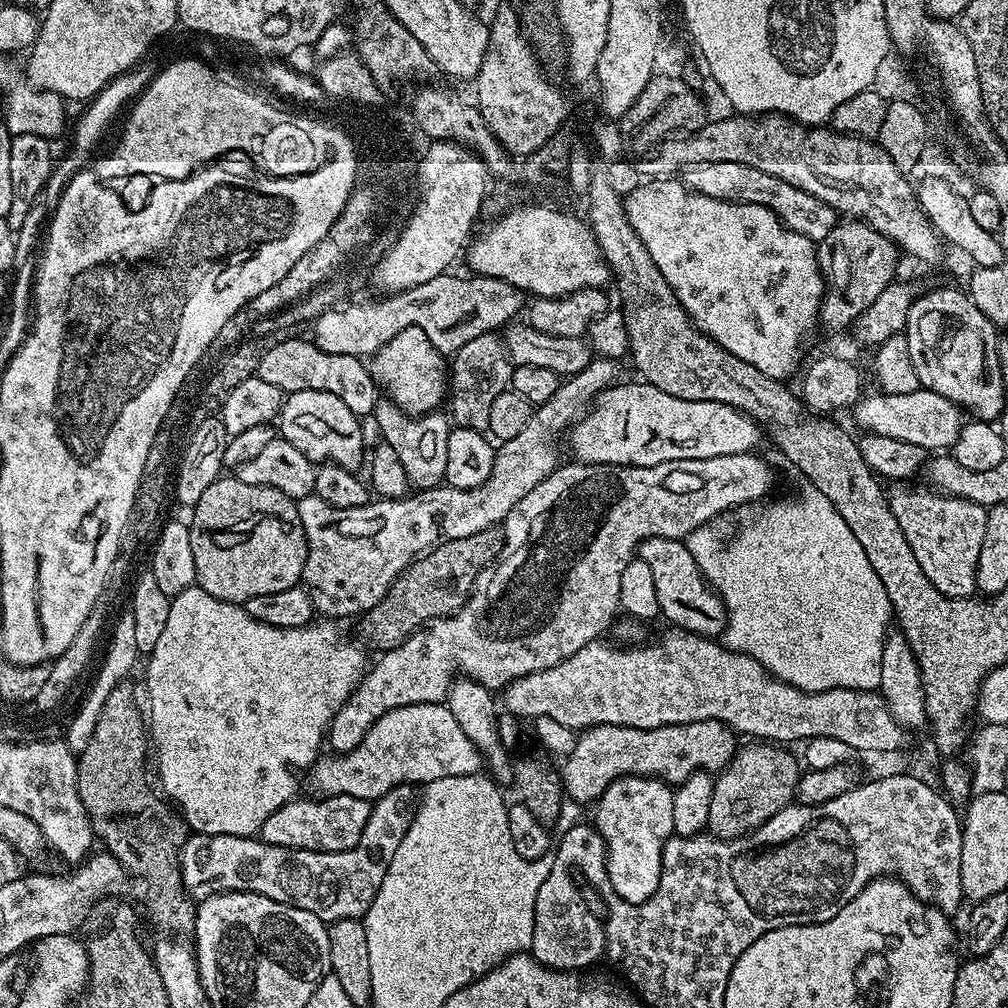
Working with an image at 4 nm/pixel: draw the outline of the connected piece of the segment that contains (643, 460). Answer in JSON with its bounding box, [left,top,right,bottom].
[570,382,761,466]

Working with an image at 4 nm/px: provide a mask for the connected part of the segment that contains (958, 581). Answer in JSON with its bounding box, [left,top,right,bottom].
[887,486,988,597]

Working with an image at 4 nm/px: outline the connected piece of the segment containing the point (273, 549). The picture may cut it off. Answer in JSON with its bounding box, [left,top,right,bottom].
[188,474,308,606]

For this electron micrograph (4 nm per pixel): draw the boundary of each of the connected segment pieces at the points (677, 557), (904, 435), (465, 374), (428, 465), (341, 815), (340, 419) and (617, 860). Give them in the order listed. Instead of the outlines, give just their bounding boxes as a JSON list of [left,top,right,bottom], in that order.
[[638,538,728,638],[850,388,966,454],[450,332,513,432],[374,398,450,490],[258,794,373,852],[278,390,365,470],[594,776,675,904]]

